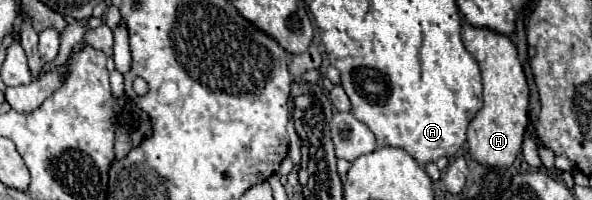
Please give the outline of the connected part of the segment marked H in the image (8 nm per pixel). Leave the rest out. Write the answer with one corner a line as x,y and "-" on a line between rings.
468,24
462,26
462,42
464,48
476,58
484,84
484,106
468,126
470,156
482,166
510,168
522,148
524,130
528,124
528,84
516,46
508,36
484,28
472,28

